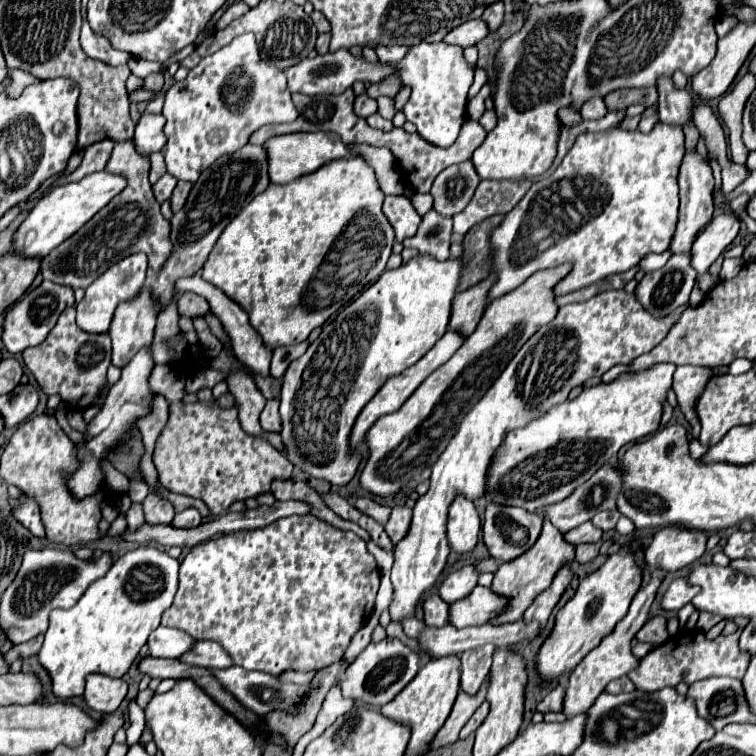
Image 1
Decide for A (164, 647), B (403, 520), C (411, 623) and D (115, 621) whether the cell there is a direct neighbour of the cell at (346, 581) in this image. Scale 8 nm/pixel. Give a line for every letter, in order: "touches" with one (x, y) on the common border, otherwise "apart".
A: touches (180, 630)
B: apart
C: apart
D: touches (174, 595)

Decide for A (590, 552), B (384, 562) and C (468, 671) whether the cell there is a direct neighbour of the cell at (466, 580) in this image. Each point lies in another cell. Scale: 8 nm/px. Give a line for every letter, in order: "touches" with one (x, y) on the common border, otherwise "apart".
A: apart
B: apart
C: apart

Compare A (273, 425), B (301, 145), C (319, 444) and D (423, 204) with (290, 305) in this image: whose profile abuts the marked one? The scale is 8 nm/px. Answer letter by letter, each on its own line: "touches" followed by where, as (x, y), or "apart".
A: apart
B: touches (312, 171)
C: touches (353, 300)
D: apart

